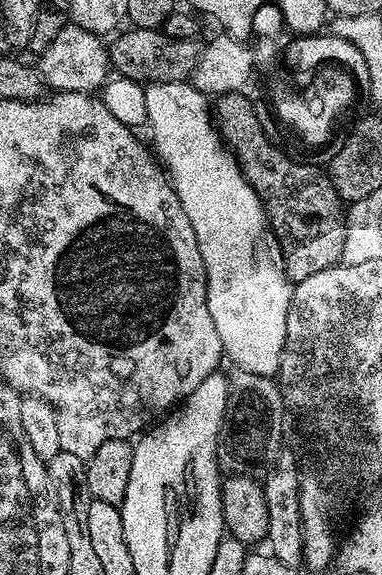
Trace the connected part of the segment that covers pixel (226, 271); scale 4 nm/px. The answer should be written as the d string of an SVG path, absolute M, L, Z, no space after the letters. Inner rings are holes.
M187 81L147 83L143 92L147 106L147 123L151 127L152 137L155 138L154 154L170 178L171 185L189 217L189 225L193 225L193 233L201 249L201 261L207 274L209 314L213 316L213 325L217 325L223 354L236 363L234 366L238 370L274 376L279 370L281 353L285 349L293 284L287 278L283 250L279 248L279 239L271 229L267 210L259 200L258 193L244 177L239 163L231 154L231 148L223 142L219 128L215 126L213 107L208 96L202 95Z

